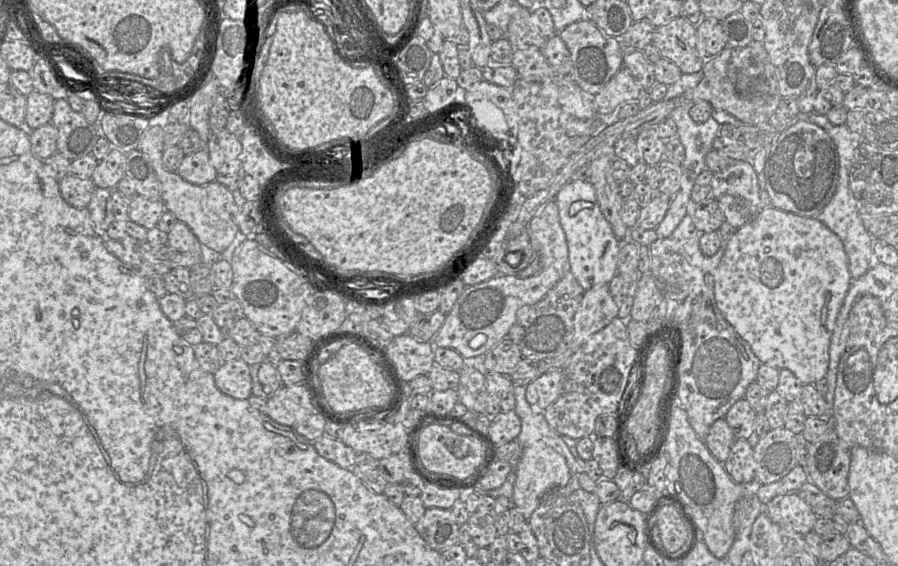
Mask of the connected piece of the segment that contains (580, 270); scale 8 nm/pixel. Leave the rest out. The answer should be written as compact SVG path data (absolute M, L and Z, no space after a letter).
M570 181L558 192L555 201L568 245L568 270L585 291L608 285L618 273L621 242L601 211L594 187L589 181Z

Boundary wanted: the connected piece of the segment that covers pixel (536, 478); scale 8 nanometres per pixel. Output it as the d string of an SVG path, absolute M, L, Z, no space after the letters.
M525 448L516 462L508 463L514 464L515 470L515 483L511 497L511 506L515 506L526 520L531 517L545 494L551 490L566 486L571 478L571 471L565 458L551 448Z

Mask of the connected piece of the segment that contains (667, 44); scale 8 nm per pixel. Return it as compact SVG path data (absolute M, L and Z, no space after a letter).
M680 16L655 28L653 44L657 47L661 56L675 63L683 74L702 71L706 60L698 51L697 27L686 18Z

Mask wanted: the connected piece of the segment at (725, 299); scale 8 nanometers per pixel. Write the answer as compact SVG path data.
M770 206L737 229L728 241L714 275L714 295L725 320L750 345L761 364L786 369L803 384L826 377L836 318L852 282L839 238L817 218Z

